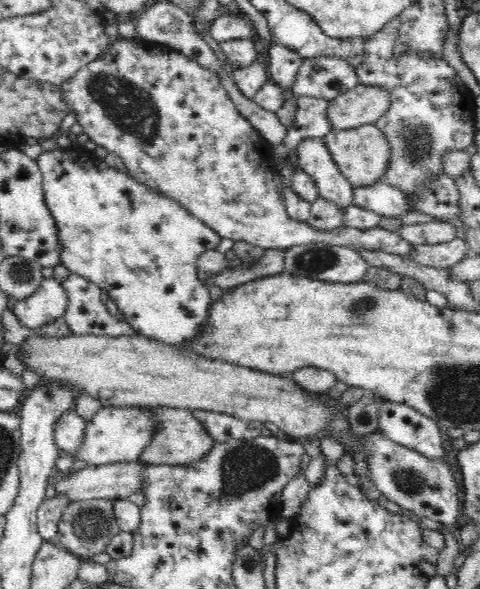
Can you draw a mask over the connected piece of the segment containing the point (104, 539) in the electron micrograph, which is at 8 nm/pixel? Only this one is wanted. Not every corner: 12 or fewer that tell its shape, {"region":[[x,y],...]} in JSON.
{"region":[[113,500],[70,503],[55,543],[82,560],[120,532]]}

